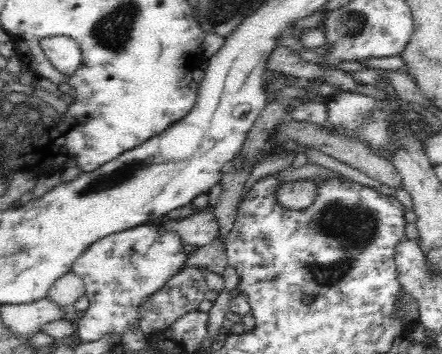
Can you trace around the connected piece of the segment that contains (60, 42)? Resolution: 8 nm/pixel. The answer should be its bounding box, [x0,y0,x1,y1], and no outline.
[40,36,81,76]

